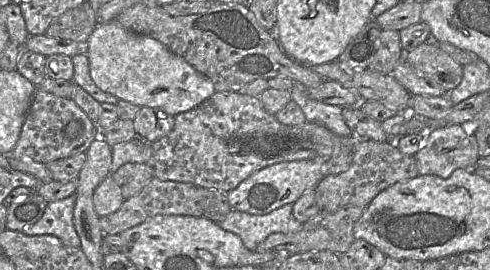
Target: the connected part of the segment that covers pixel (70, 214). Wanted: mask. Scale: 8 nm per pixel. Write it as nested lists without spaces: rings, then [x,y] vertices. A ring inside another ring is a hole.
[[[76,192],[64,199],[49,202],[43,216],[34,224],[25,226],[26,235],[53,235],[73,248],[81,248],[81,241],[74,226]]]

